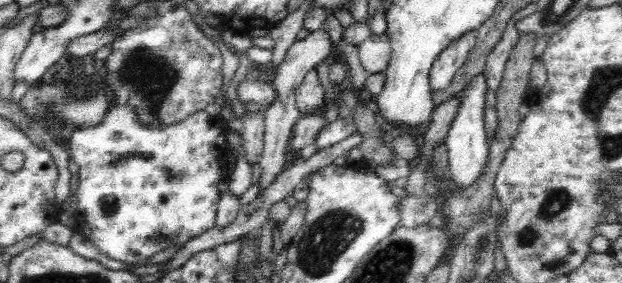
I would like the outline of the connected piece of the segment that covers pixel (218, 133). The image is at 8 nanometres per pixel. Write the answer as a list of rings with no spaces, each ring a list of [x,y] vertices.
[[[112,105],[97,127],[76,130],[70,138],[70,157],[79,165],[77,201],[79,233],[92,241],[98,251],[122,263],[142,263],[171,245],[184,245],[215,227],[220,192],[217,184],[224,175],[226,126],[221,117],[195,111],[185,120],[166,127],[140,124],[134,106]]]

